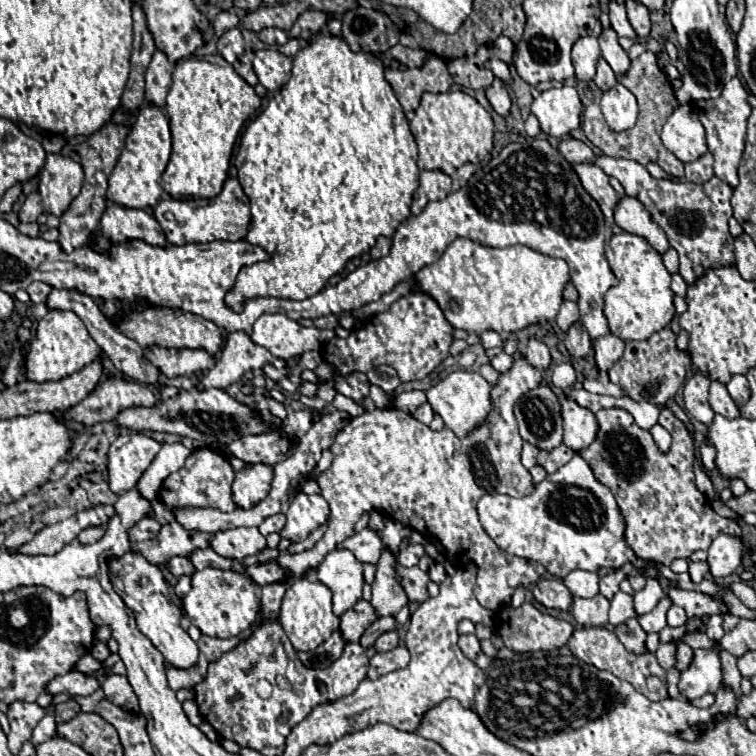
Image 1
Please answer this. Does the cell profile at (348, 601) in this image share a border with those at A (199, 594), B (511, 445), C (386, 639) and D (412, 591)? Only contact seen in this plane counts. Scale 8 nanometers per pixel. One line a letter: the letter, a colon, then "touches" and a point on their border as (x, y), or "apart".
A: apart
B: touches (323, 558)
C: apart
D: apart

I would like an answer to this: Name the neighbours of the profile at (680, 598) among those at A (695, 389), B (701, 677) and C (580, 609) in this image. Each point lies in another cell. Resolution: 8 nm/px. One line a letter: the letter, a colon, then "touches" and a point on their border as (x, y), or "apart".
A: apart
B: apart
C: apart

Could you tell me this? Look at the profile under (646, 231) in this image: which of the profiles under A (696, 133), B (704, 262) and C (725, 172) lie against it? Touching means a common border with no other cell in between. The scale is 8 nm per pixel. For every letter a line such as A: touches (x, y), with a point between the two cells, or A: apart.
A: apart
B: touches (650, 216)
C: apart

